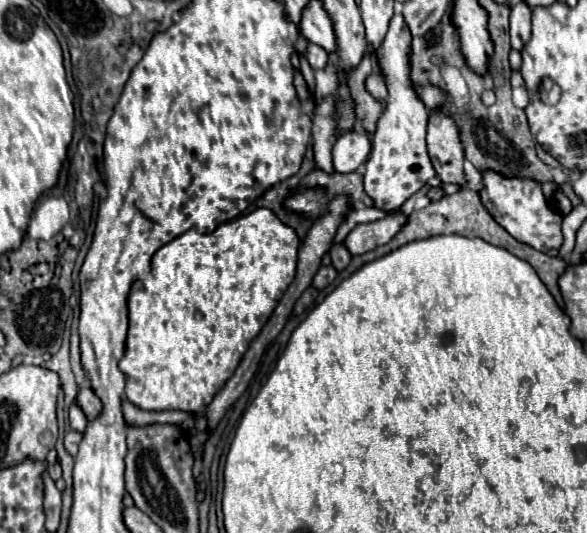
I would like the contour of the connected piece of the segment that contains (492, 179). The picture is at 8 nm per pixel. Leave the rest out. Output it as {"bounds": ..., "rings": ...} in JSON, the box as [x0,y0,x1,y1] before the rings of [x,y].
{"bounds":[480,169,562,253],"rings":[[[492,169],[480,171],[482,175],[482,205],[488,209],[492,219],[502,225],[516,241],[526,243],[542,253],[550,249],[560,249],[562,245],[562,215],[560,211],[546,201],[542,185],[524,177],[504,177],[502,173],[492,173]]]}

